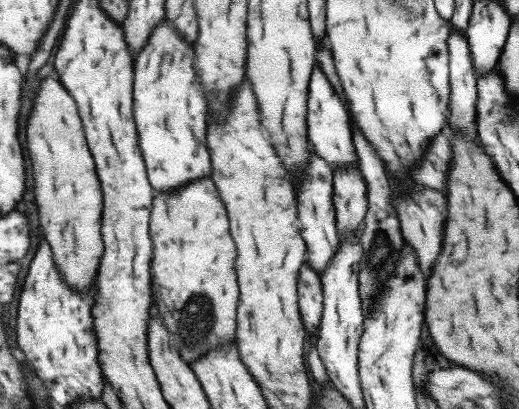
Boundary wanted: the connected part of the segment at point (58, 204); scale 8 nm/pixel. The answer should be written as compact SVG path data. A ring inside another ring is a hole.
M56 73L41 82L26 134L42 232L51 243L53 257L67 283L85 295L91 279L100 272L106 249L102 234L104 189L77 101Z

